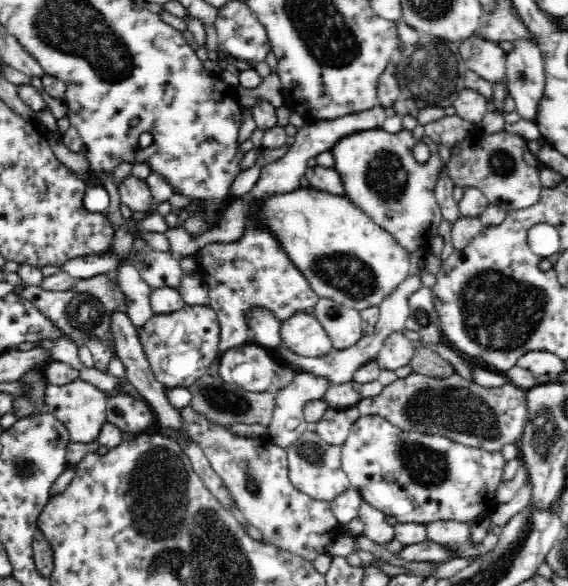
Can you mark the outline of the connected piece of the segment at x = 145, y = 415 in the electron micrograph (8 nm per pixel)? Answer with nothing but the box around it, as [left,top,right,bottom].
[106,394,156,435]

